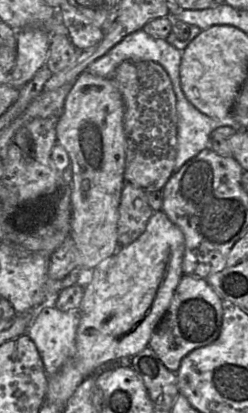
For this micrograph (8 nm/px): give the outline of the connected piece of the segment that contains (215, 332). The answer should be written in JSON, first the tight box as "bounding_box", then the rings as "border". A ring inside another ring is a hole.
{"bounding_box":[149,274,224,373],"border":[[[184,274],[149,346],[170,371],[177,373],[185,356],[194,349],[212,344],[219,337],[223,311],[224,302],[206,279]]]}

